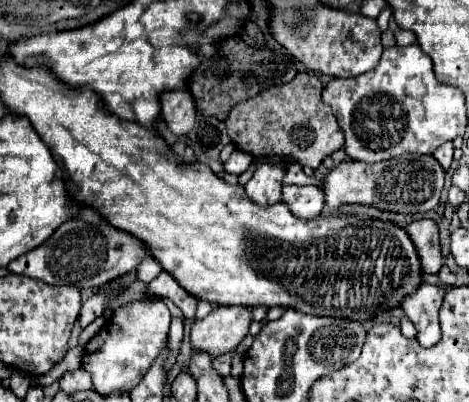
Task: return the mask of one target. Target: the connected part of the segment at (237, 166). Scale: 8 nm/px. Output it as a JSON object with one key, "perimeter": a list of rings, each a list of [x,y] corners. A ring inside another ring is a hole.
{"perimeter":[[[234,149],[232,155],[230,155],[230,159],[224,163],[224,169],[228,173],[232,173],[232,175],[240,175],[240,173],[244,173],[250,167],[250,163],[252,163],[252,157],[250,155],[246,155],[244,151]]]}

